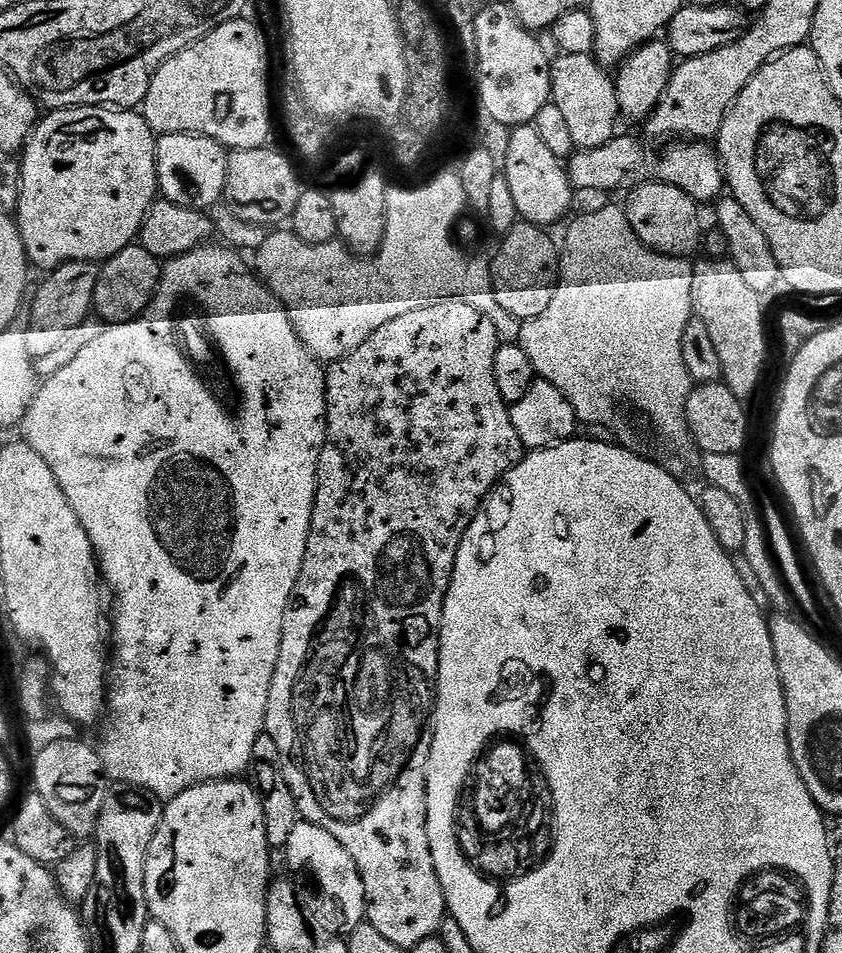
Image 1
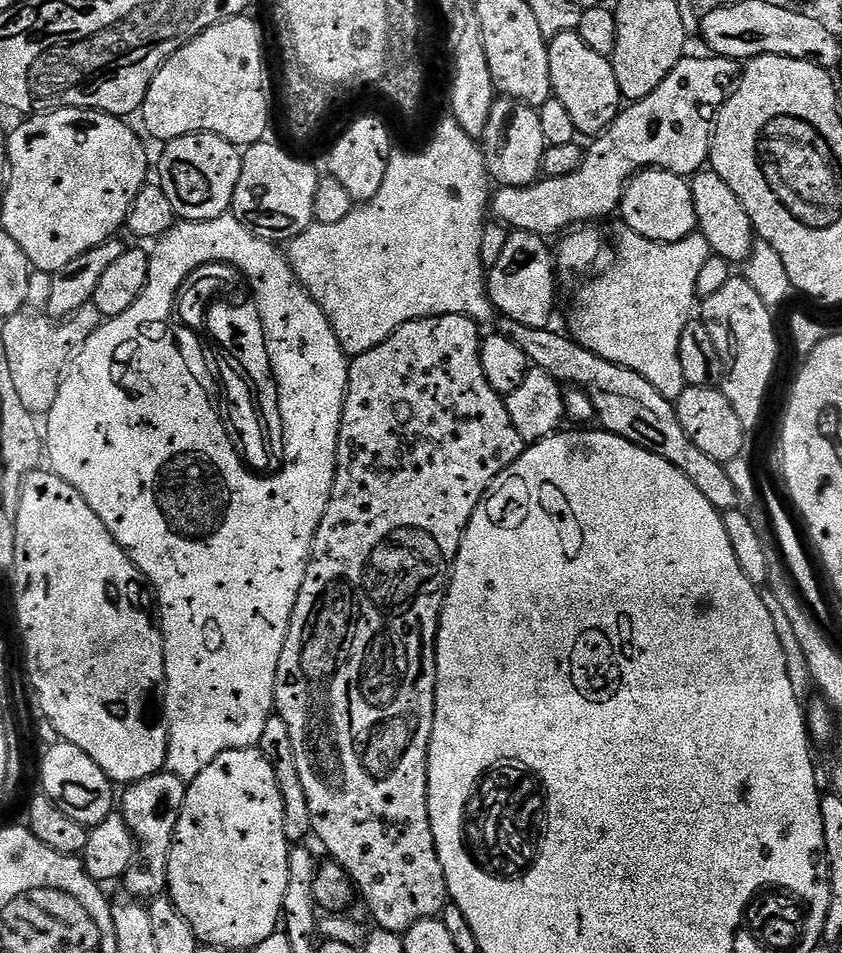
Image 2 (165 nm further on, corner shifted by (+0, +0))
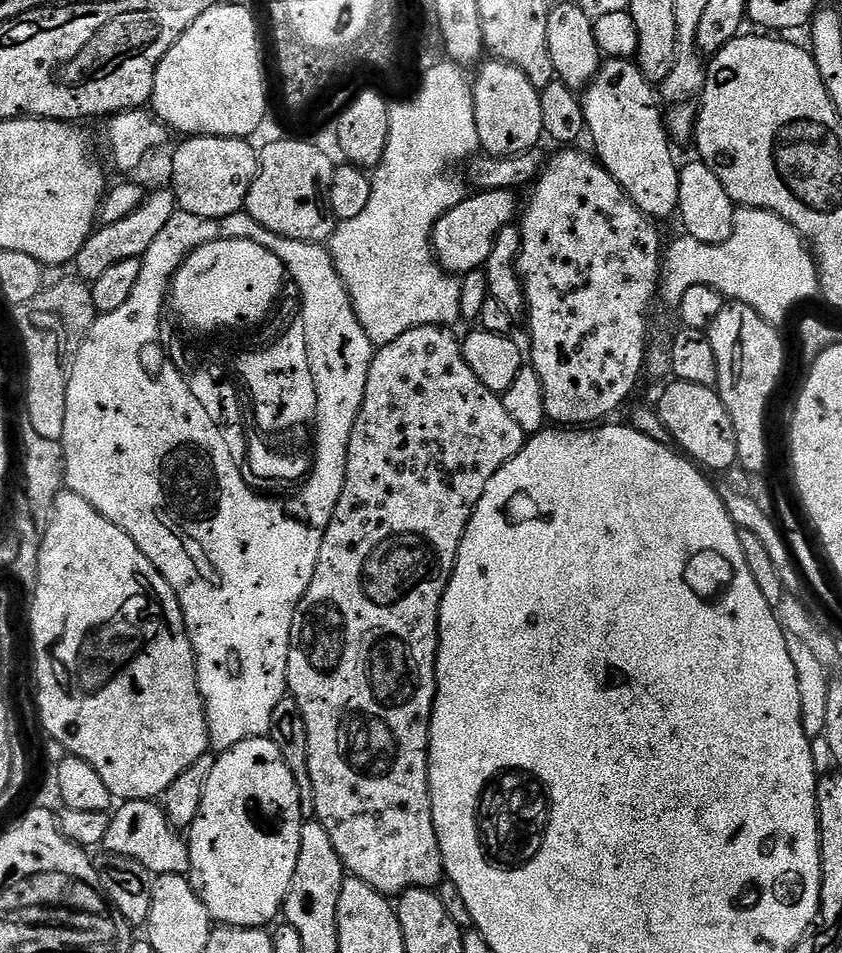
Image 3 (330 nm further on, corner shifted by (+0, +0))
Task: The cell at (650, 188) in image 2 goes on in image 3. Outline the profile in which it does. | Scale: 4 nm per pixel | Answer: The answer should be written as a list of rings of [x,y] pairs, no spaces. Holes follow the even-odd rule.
[[[605,59],[596,72],[596,79],[583,89],[582,99],[586,132],[589,137],[592,135],[595,155],[618,182],[618,186],[622,186],[634,206],[651,216],[653,221],[661,222],[667,216],[675,217],[678,212],[680,168],[672,157],[673,145],[670,143],[665,113],[659,112],[659,108],[662,108],[661,97],[652,81],[642,74],[640,65],[632,60]]]

